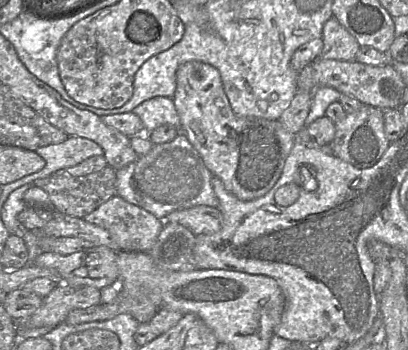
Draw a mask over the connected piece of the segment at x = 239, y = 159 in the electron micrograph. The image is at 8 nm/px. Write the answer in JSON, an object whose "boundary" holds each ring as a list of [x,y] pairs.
{"boundary":[[[201,61],[181,64],[176,73],[176,90],[172,97],[180,118],[180,128],[199,153],[205,166],[218,177],[225,188],[242,201],[251,201],[267,194],[280,178],[286,159],[296,141],[296,134],[289,132],[281,122],[236,115],[224,92],[217,68]]]}

